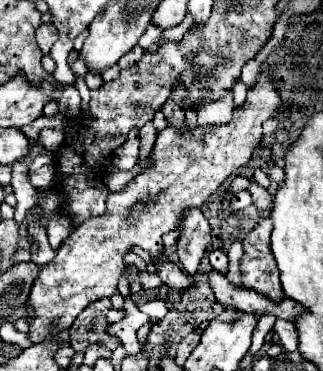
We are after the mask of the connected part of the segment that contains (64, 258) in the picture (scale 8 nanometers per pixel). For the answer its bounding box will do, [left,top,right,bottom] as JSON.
[28,72,282,344]

